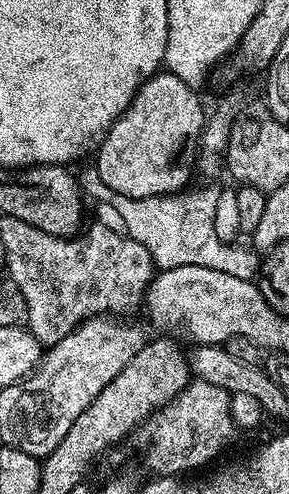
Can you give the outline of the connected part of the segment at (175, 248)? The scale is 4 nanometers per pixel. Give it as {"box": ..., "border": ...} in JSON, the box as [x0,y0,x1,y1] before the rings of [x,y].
{"box":[77,164,261,280],"border":[[[93,164],[81,172],[78,171],[77,181],[88,199],[116,206],[116,211],[125,221],[127,236],[145,244],[160,269],[187,265],[205,266],[247,280],[258,273],[261,258],[254,249],[223,242],[216,236],[214,199],[220,192],[218,185],[193,192],[131,198],[109,188],[101,179],[98,167]]]}

